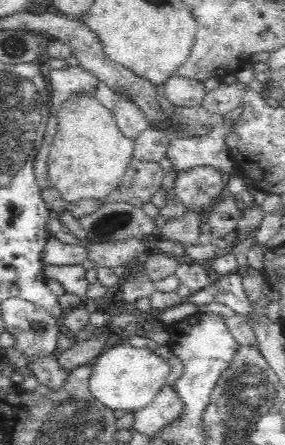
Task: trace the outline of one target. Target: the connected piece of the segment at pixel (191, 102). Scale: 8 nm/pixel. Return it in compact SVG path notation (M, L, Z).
M175 75L168 78L161 86L168 102L176 107L198 106L208 93L203 82Z

